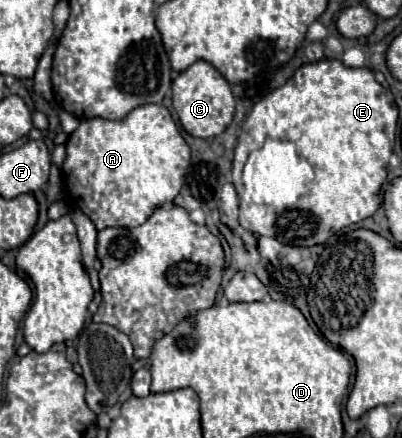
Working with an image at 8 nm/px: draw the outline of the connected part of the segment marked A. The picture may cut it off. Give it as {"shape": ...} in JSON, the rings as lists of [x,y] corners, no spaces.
{"shape":[[[161,103],[141,105],[121,121],[83,119],[67,139],[67,159],[63,163],[63,179],[73,207],[81,209],[97,227],[137,227],[145,223],[151,213],[167,201],[173,201],[185,181],[191,161],[191,149],[181,137],[169,109]]]}

